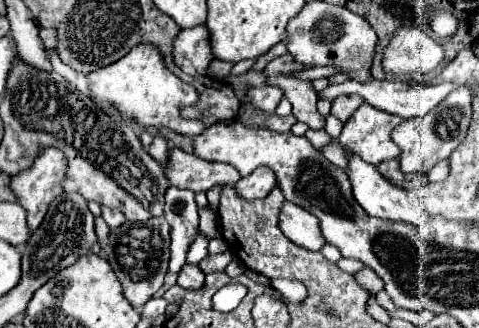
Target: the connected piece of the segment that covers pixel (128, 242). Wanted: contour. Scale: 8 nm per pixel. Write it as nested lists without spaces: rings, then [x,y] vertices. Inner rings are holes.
[[[154,217],[144,223],[126,221],[124,225],[114,227],[110,231],[104,253],[116,277],[124,285],[126,299],[136,309],[140,309],[162,287],[164,275],[166,275],[166,263],[170,257],[168,251],[170,251],[170,227],[164,217]]]

